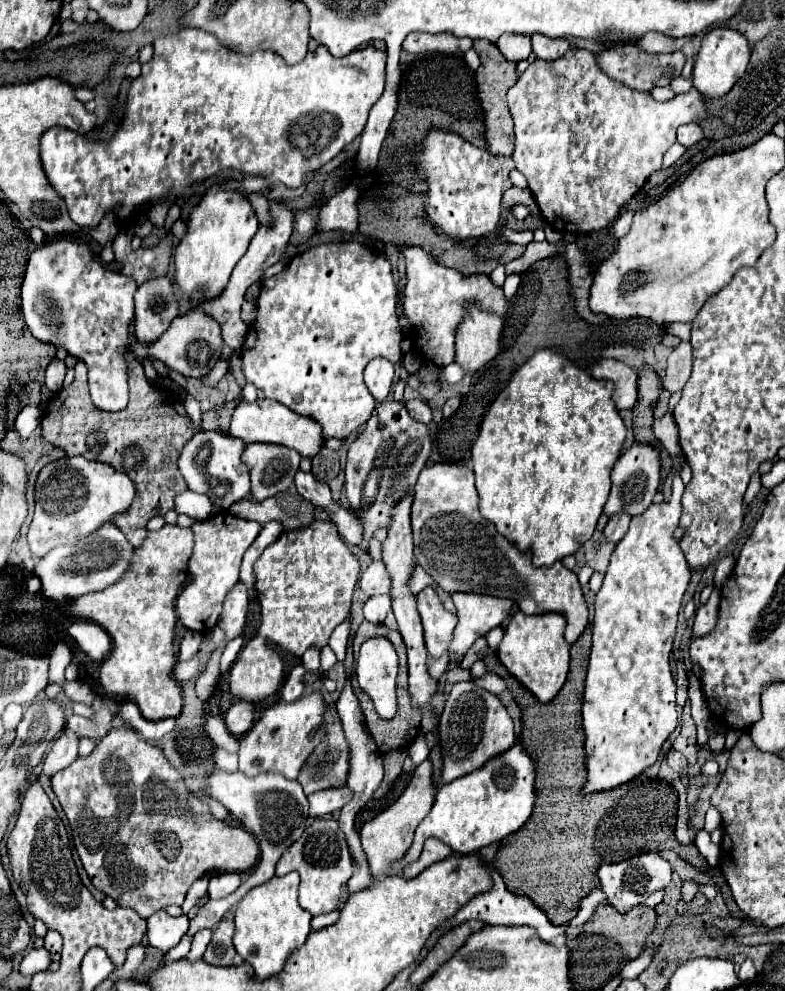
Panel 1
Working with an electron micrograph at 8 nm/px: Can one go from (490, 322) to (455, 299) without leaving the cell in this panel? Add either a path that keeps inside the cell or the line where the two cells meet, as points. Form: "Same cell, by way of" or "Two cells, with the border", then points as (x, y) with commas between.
Two cells, with the border (455, 362), (456, 327), (460, 324), (466, 312), (467, 304), (477, 305), (483, 310), (493, 310), (499, 316), (504, 317)

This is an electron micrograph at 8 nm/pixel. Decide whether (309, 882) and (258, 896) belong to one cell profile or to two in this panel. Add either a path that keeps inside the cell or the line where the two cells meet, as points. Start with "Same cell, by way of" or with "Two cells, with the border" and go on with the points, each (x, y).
Two cells, with the border (275, 876), (281, 877), (291, 872), (299, 873), (299, 904), (301, 908), (306, 909), (306, 911), (309, 911), (310, 915), (313, 916)

